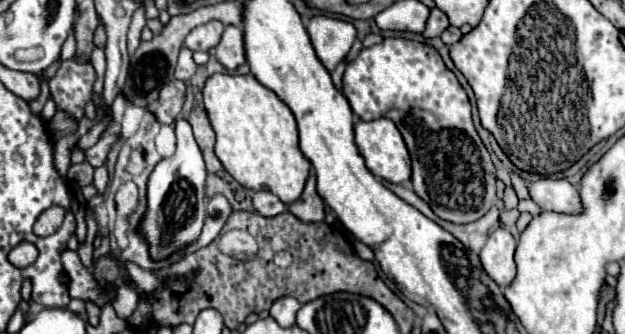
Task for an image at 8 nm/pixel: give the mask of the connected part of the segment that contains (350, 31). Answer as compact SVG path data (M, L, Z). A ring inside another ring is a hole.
M318 16L308 22L308 36L318 60L328 72L332 72L352 48L356 40L356 28L344 20Z

